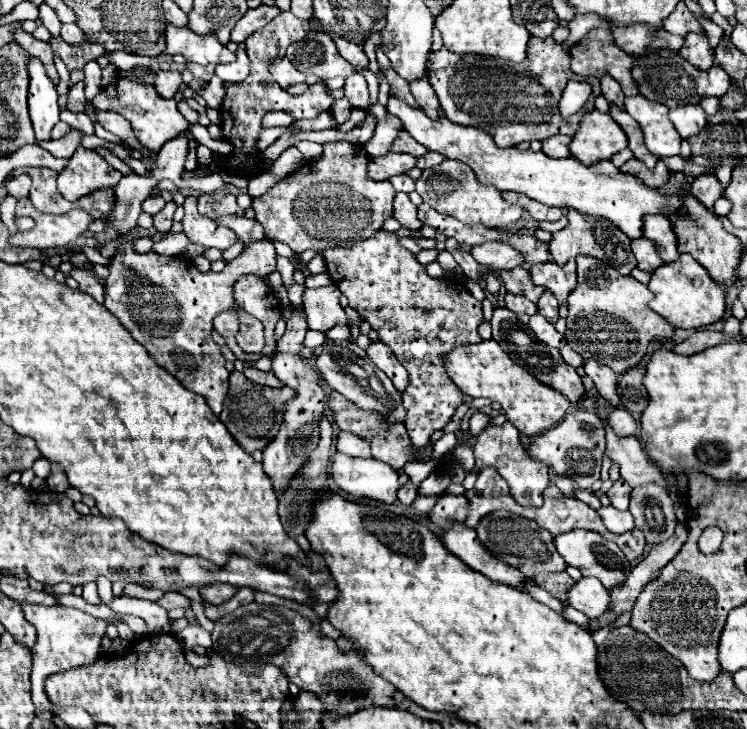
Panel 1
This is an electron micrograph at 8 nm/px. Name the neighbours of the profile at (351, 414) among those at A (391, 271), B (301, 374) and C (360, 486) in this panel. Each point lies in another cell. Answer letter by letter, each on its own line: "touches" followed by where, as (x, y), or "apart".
A: touches (410, 440)
B: touches (326, 399)
C: touches (385, 462)

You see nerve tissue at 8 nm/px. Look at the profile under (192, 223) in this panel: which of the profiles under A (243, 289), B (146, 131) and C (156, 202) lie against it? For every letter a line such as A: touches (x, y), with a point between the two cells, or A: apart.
A: apart
B: apart
C: apart

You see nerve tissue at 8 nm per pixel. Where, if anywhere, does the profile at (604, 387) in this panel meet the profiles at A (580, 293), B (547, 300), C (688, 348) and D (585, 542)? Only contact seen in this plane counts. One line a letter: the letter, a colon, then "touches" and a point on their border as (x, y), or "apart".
A: touches (601, 363)
B: apart
C: apart
D: apart

